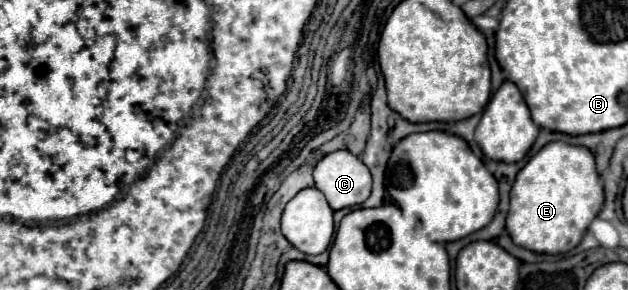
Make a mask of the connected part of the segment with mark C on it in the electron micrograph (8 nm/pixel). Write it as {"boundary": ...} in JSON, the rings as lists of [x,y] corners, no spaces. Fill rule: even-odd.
{"boundary":[[[348,150],[326,154],[314,168],[314,182],[332,210],[358,206],[372,190],[368,166]]]}

